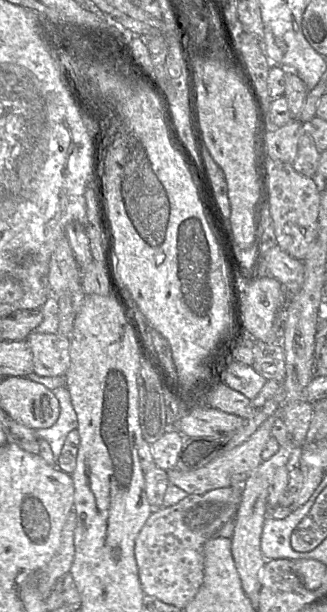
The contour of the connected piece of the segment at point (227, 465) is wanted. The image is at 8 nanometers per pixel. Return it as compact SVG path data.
M279 413L269 416L244 443L213 459L205 466L188 472L181 472L174 467L168 470L169 484L181 488L188 495L203 494L212 489L224 487L240 487L243 492L244 483L248 476L263 461L261 453L264 445L271 436L271 429L278 418L278 414Z

